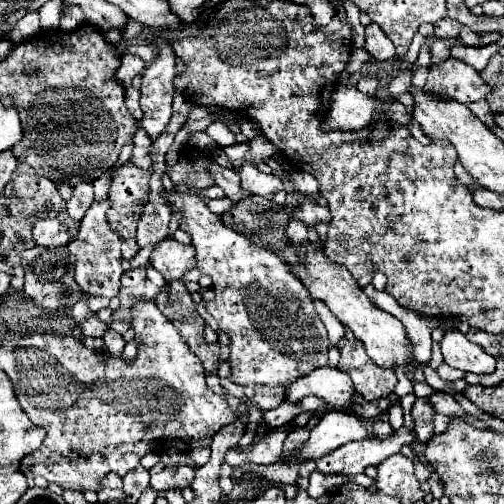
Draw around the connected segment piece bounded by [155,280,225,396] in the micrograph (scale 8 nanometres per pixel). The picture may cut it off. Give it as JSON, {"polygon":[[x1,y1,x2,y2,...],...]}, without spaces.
{"polygon":[[173,280,173,282,167,282,165,286,161,286,159,294,155,296,155,304,159,306,159,310,169,318,173,320,177,326,179,326,179,332,181,336,185,338,185,342,189,344,191,352,195,352,199,356,199,360,203,362,205,366,205,376,207,376,207,384,211,386,211,390,219,396,225,396,225,388,219,384,219,376,217,376,217,366,219,366,219,344,207,344,205,342,205,320,199,316,197,312,197,306,191,298,191,292,187,290,187,286,181,282,181,280]]}

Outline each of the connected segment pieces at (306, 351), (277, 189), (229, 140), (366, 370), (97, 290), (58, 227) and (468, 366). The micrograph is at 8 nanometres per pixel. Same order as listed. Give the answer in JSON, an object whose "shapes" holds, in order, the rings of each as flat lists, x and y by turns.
{"shapes":[[[163,190,173,212,181,212,179,228,191,236,197,248,201,274,211,276,215,298,205,310,217,320,231,340,231,382,241,386,289,386,303,374,327,366,327,332,319,320,307,288,277,254,253,246,235,230,229,230,207,204,185,192]],[[245,162,241,166,239,176,241,176,241,188,245,188,247,192,263,196,267,200,273,200,277,204,287,202,287,190,285,190,285,184,279,178,271,178,269,174,257,170,249,162]],[[211,122,205,130,215,144,235,144,235,134,223,122]],[[337,344,341,358,337,368,341,372,347,372,355,384,355,390,365,398,365,400,379,400,385,398,393,392,395,384,397,384,397,376,393,370,381,370,381,366,377,366,371,358,367,358,365,362,349,362,349,350,345,348,345,344]],[[109,198,103,200,93,200,89,206,85,218,79,224,77,238,69,242,69,252,75,256,75,282,81,286,83,292,91,296,105,296,113,298,119,296,121,288,121,240,119,236,109,228,107,224,107,210,111,206]],[[57,218,35,222,31,232,33,232,33,240,41,246,63,246,71,240,67,228]],[[457,330,445,332,441,340,441,354,451,368,459,368,463,372,473,374,491,374,497,364,495,356,487,354,481,346,471,344,465,334]]]}

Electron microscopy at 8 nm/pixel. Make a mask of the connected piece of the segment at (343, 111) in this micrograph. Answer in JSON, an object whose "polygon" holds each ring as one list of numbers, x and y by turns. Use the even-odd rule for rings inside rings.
{"polygon":[[339,84,333,92,325,130,353,132,371,124,373,110,383,110,383,102,359,92,357,88,347,88]]}

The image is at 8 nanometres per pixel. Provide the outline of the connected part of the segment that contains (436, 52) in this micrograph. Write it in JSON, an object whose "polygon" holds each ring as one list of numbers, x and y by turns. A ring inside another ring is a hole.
{"polygon":[[459,38,437,40,431,47,432,58,430,67,435,64,435,62,439,62,439,60,448,59,449,50,451,50,452,47,457,46,457,44,463,44,463,46,465,46,465,42,459,40]]}

